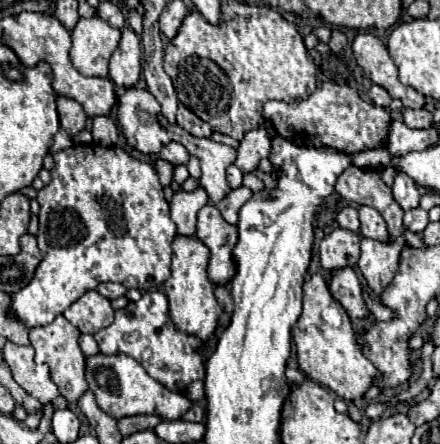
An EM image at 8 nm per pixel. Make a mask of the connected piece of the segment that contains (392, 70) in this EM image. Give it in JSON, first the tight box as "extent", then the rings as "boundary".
{"extent":[352,34,424,108],"boundary":[[[358,34],[352,42],[356,62],[362,66],[364,74],[378,86],[386,88],[392,98],[400,98],[404,108],[422,108],[424,96],[412,86],[404,86],[398,80],[398,68],[390,58],[386,44],[372,34]]]}

